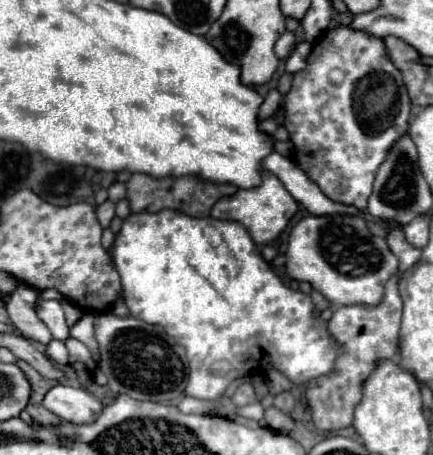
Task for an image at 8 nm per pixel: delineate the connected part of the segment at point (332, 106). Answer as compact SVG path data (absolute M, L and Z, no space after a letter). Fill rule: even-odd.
M347 26L329 30L325 38L313 46L307 58L307 66L293 76L291 90L283 98L283 104L285 104L283 126L289 132L289 138L295 146L297 166L333 202L365 210L373 178L381 162L385 160L389 148L407 132L411 116L411 102L401 72L387 58L383 40Z

